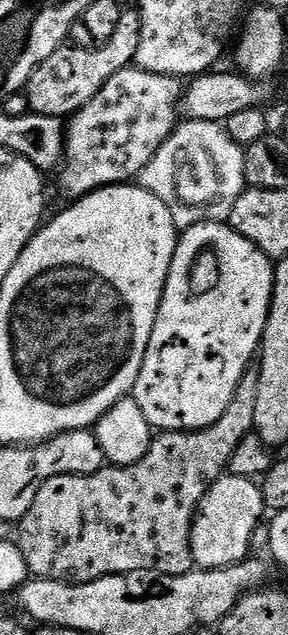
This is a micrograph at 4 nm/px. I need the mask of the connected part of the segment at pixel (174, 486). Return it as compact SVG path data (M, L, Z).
M251 367L247 369L246 374L243 375L240 379L240 383L236 387L236 395L232 395L232 403L228 403L228 411L224 411L224 415L220 415L220 419L216 419L216 423L212 423L203 429L159 432L157 436L151 440L144 459L140 459L136 463L132 463L131 465L110 465L109 467L102 468L98 473L93 473L91 477L88 475L60 475L56 479L48 479L48 483L44 483L44 487L40 487L40 491L36 491L36 499L32 502L32 507L28 507L28 515L24 515L22 520L17 522L16 525L16 529L18 529L16 544L18 550L22 552L27 570L29 570L35 578L43 581L67 581L70 585L92 583L96 579L111 575L163 573L169 577L175 577L176 575L184 575L185 573L191 572L191 570L195 568L192 551L190 550L190 532L192 531L192 523L194 522L194 513L204 499L208 487L212 487L212 483L219 481L227 470L229 470L232 451L236 451L236 447L240 445L242 440L244 440L248 434L254 432L257 382L257 368Z

